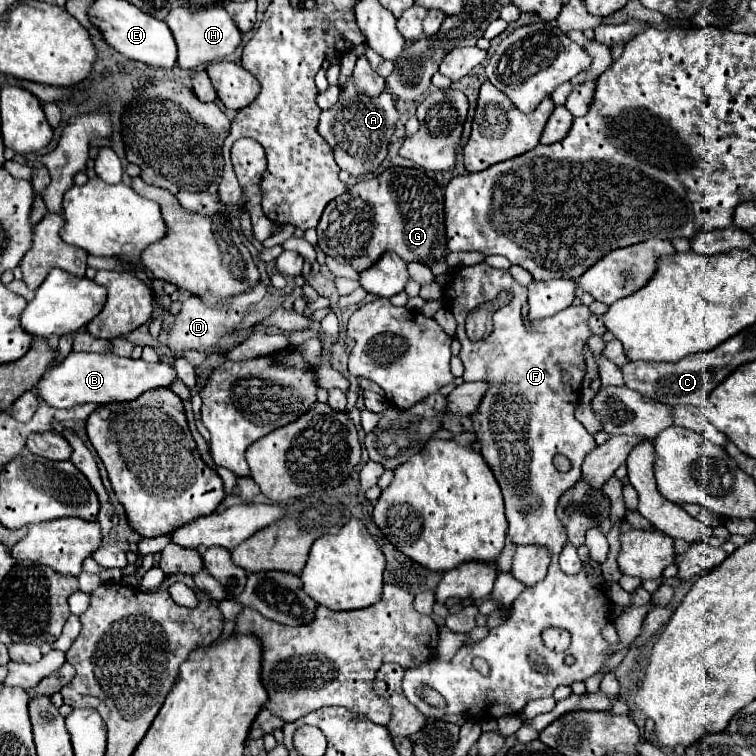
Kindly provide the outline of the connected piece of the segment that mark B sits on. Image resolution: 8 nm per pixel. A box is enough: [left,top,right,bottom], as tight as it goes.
[36,352,176,408]

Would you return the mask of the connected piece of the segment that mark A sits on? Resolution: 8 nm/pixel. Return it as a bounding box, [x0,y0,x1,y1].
[318,78,400,178]

